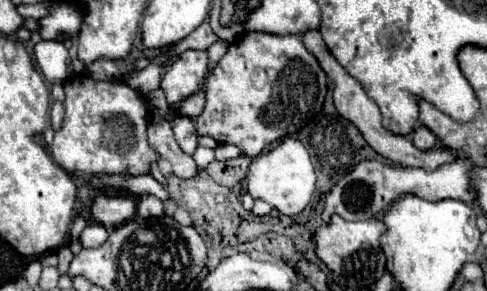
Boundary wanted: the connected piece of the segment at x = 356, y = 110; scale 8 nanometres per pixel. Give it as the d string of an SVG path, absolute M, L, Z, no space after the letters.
M308 30L302 34L302 42L304 46L308 46L308 50L312 50L312 54L318 58L322 70L330 76L330 80L334 82L334 106L338 110L340 116L344 116L346 120L350 120L360 132L362 136L366 138L366 142L378 152L382 154L384 158L392 160L394 164L400 164L400 166L412 166L412 168L424 168L424 170L434 170L438 168L440 164L444 162L452 162L454 160L454 154L450 150L418 150L406 136L398 136L398 134L392 134L390 130L386 130L382 124L380 124L380 108L376 106L376 102L372 98L366 96L366 92L362 90L360 82L356 78L352 78L342 66L340 62L336 62L336 58L330 54L320 30Z

